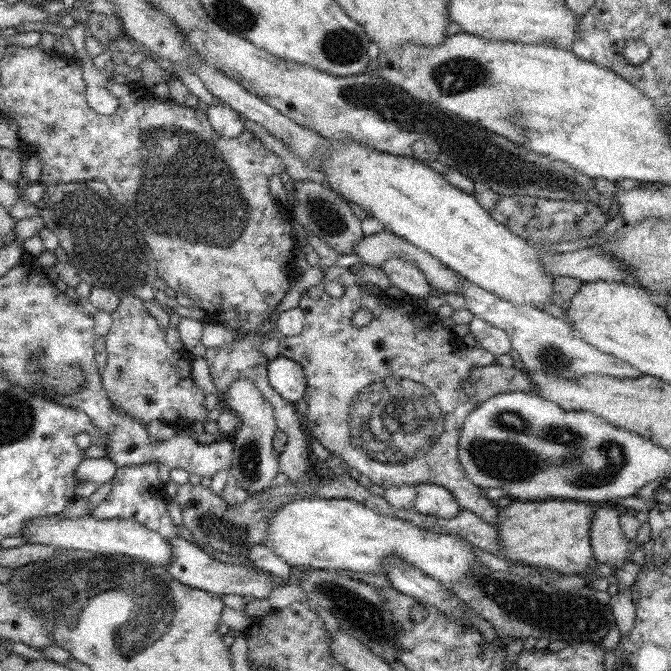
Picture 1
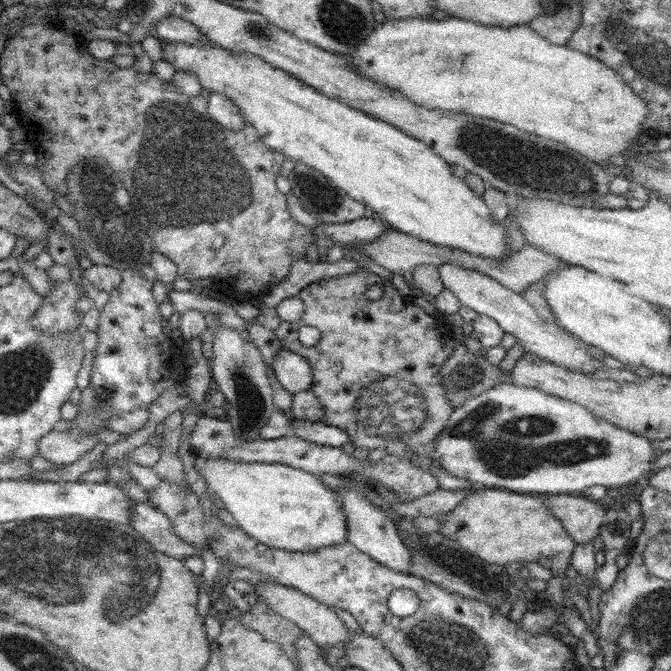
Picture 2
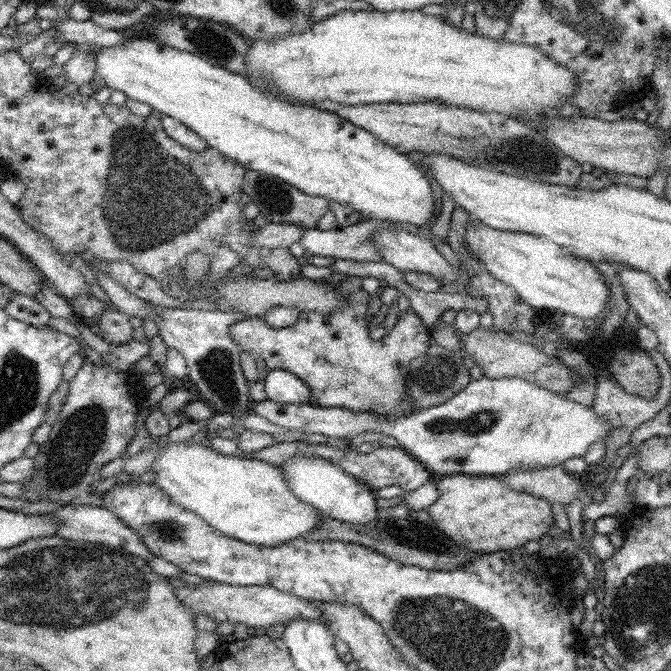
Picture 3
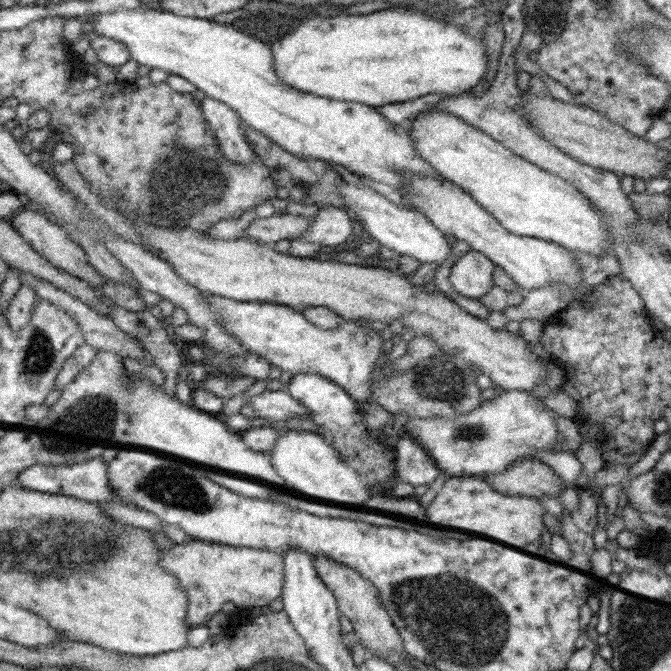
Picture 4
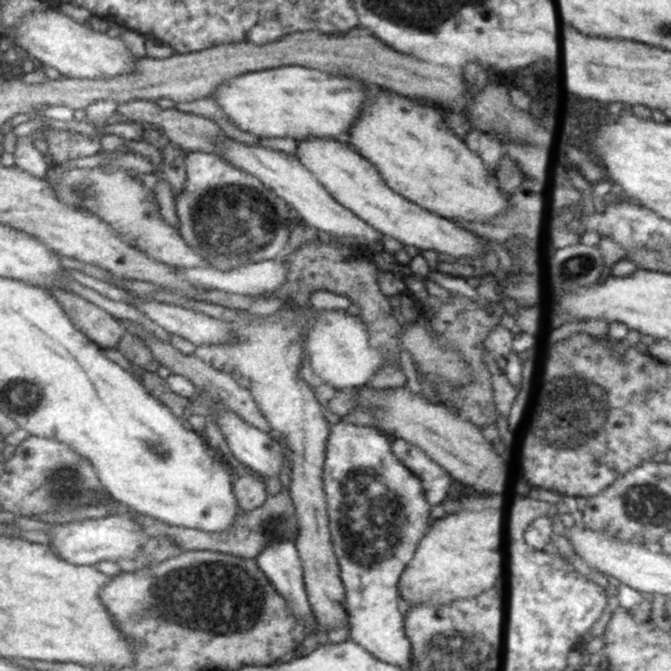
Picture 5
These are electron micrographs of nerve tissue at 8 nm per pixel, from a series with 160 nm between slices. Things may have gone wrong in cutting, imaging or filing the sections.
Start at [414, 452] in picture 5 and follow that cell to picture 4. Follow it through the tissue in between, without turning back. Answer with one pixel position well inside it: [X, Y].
[412, 466]

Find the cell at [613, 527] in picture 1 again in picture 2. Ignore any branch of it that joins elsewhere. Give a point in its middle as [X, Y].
[581, 518]

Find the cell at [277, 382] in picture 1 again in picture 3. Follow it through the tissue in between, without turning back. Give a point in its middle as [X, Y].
[281, 386]

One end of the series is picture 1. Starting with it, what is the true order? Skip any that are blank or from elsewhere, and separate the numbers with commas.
1, 2, 3, 4, 5

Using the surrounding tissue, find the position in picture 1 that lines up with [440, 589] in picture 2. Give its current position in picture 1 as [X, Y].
[453, 601]

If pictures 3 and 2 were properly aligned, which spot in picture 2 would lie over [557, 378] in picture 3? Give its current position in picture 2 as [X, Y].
[572, 400]

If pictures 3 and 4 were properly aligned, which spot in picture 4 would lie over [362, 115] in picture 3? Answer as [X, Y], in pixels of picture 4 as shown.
[405, 107]

